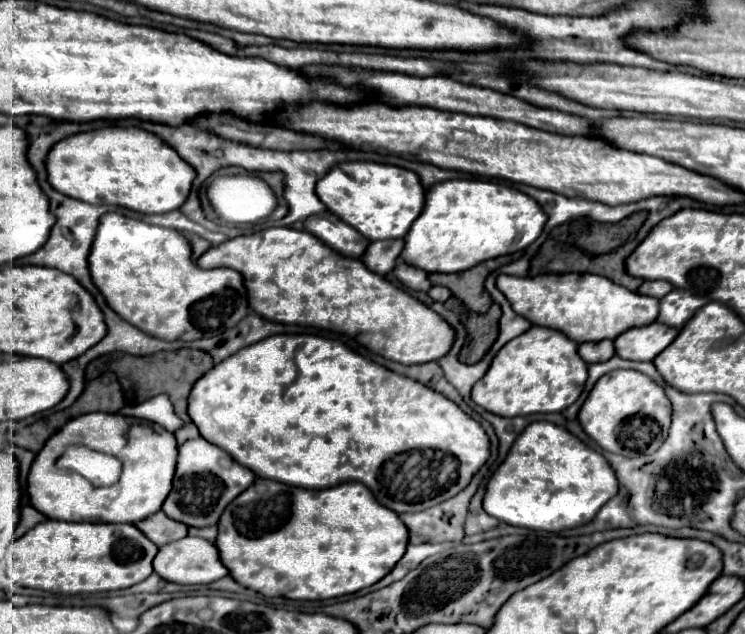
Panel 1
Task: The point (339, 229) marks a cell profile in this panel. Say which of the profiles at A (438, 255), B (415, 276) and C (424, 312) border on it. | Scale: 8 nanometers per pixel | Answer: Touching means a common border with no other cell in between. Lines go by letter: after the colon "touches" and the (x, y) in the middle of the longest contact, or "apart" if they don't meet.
A: apart
B: apart
C: touches (329, 246)

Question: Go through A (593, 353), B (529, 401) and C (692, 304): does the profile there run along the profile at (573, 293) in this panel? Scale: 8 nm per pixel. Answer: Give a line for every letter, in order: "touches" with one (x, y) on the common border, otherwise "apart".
A: touches (596, 341)
B: touches (558, 330)
C: touches (658, 309)

